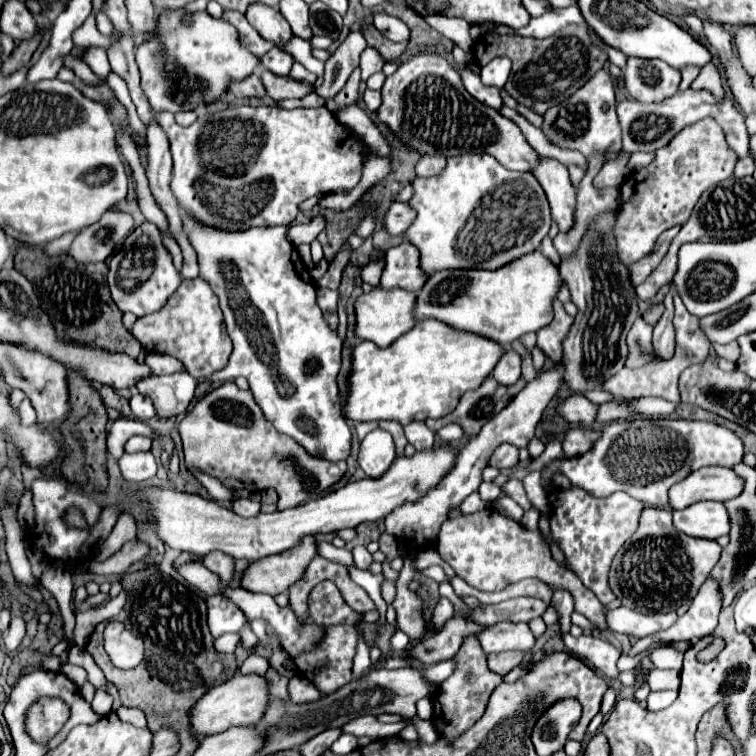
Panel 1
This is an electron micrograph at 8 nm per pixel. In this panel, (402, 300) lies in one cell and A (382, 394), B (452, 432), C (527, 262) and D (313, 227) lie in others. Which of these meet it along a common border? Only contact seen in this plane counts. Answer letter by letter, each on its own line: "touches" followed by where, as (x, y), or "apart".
A: touches (393, 343)
B: apart
C: touches (413, 308)
D: apart

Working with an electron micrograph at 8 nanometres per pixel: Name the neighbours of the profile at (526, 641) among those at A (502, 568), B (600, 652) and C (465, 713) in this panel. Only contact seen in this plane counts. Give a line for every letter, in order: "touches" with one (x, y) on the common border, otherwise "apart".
A: apart
B: apart
C: touches (480, 645)

